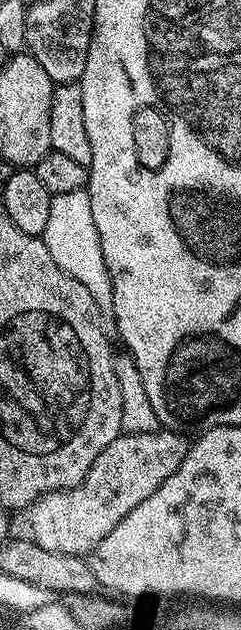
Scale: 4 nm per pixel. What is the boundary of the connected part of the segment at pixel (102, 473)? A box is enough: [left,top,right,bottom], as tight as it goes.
[27,429,189,556]

